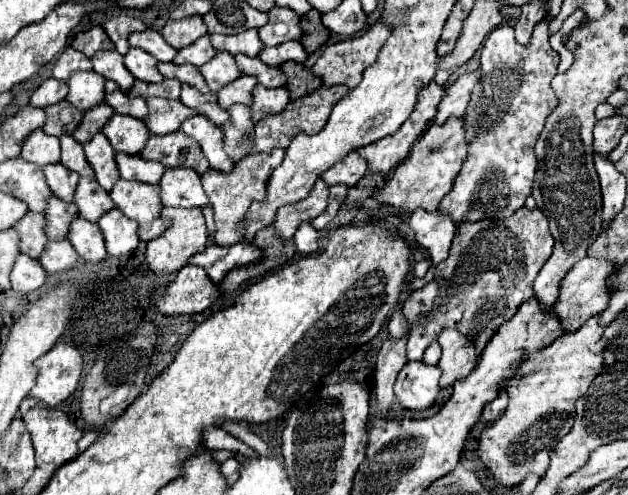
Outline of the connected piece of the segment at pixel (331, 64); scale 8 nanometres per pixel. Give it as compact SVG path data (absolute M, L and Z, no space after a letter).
M376 23L364 35L358 35L358 37L352 37L352 39L344 39L344 41L334 43L334 45L326 45L322 55L320 55L320 59L312 67L312 71L322 79L324 87L346 85L346 87L354 89L360 83L360 79L362 79L362 71L376 61L378 51L386 43L390 33L392 33L392 27L388 27L384 23Z

